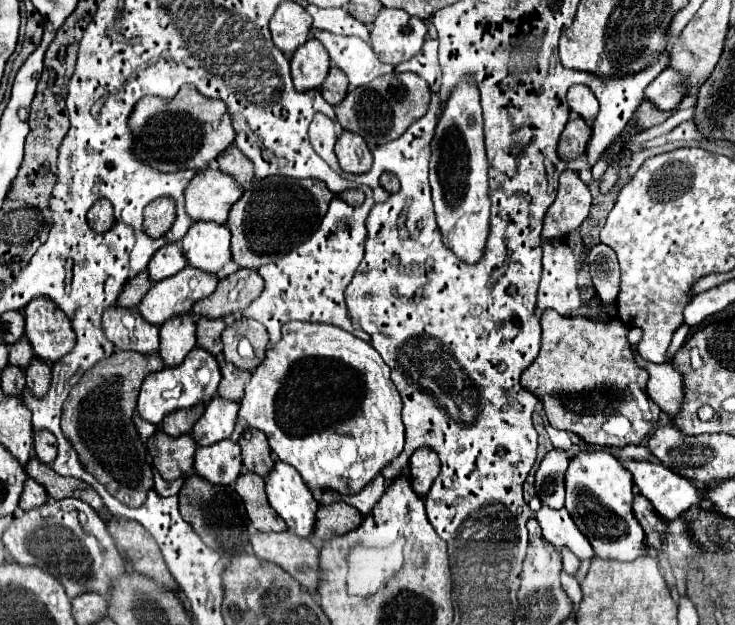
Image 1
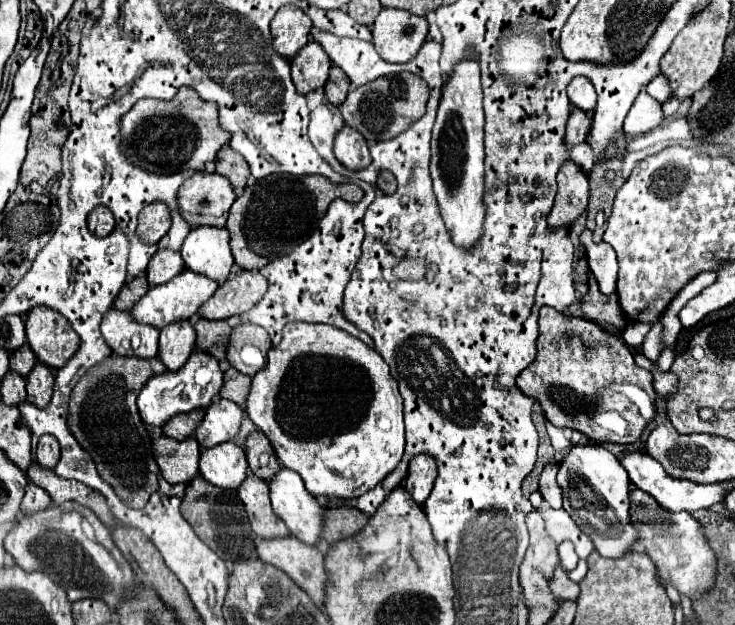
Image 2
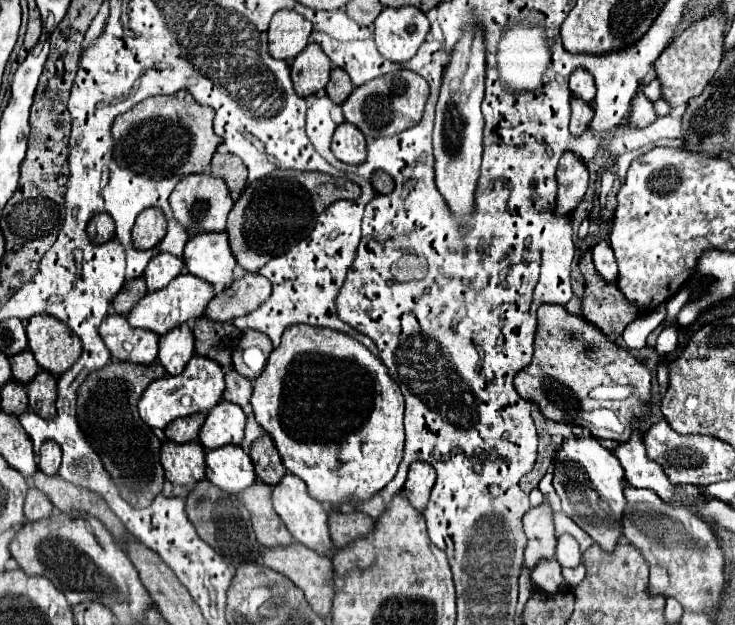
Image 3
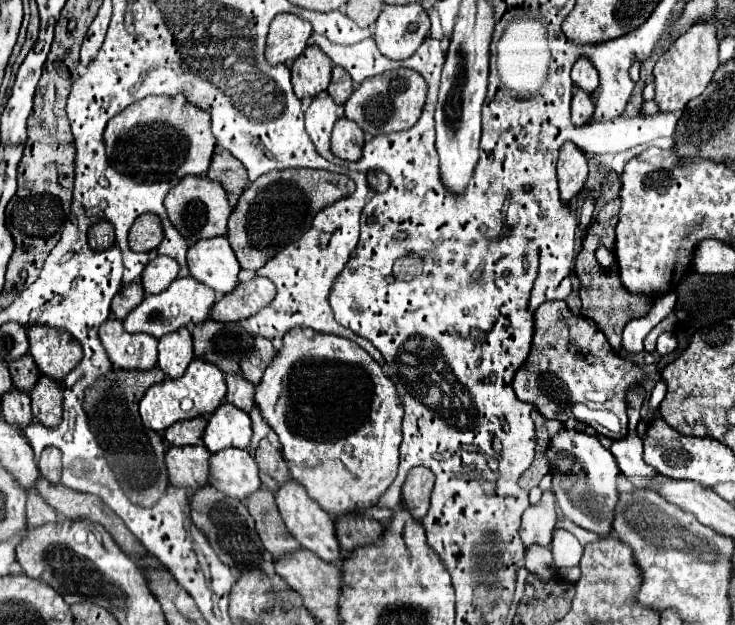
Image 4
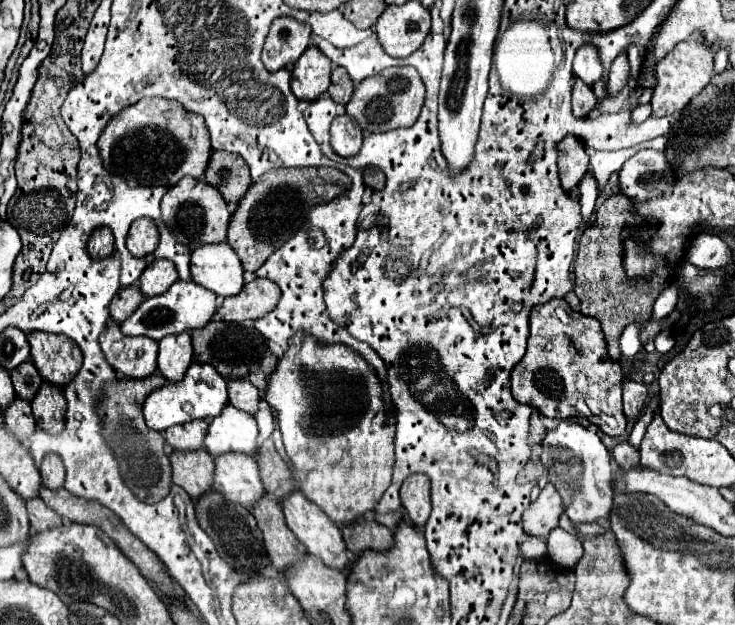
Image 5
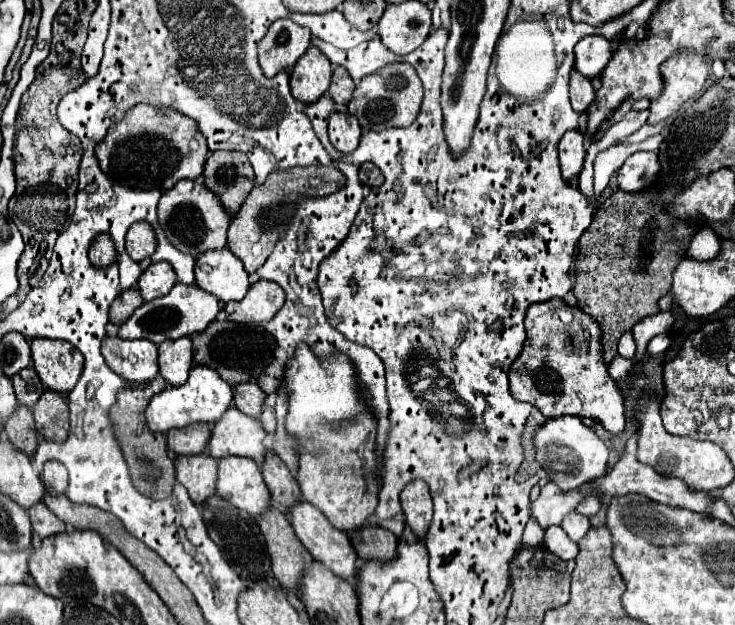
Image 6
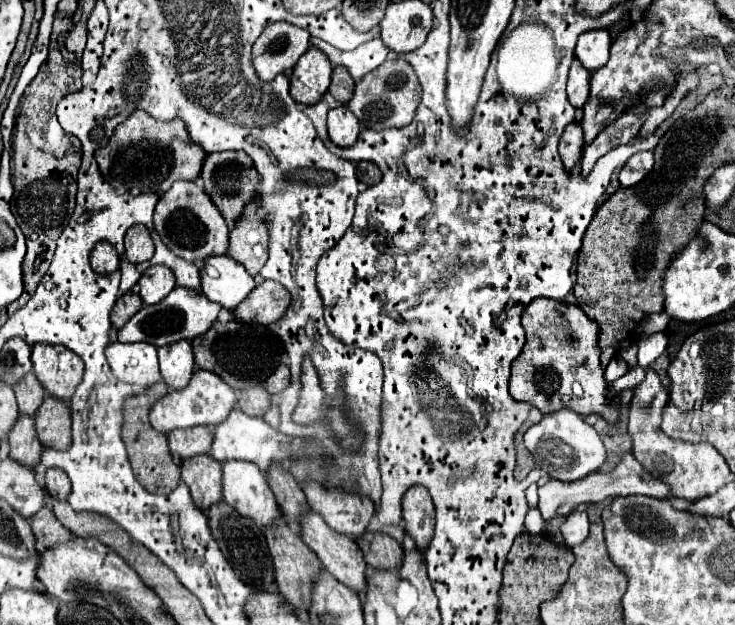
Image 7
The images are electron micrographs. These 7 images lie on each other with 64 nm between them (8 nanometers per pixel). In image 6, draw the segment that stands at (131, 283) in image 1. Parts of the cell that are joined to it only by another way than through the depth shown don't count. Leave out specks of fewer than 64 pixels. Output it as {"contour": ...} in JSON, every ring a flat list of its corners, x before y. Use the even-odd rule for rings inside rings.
{"contour":[[136,288,124,290,122,294,116,296,116,300,110,306,110,320,118,326,124,324,142,302,144,302,144,298,140,296,140,292]]}

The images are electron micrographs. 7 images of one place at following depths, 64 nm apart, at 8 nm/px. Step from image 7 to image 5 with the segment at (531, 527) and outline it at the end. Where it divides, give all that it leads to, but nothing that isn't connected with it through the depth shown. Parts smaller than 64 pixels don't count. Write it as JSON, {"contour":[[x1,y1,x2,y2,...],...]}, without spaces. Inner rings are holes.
{"contour":[[526,538,522,544,522,558,524,560,536,560,536,562,548,558,546,542,540,538]]}

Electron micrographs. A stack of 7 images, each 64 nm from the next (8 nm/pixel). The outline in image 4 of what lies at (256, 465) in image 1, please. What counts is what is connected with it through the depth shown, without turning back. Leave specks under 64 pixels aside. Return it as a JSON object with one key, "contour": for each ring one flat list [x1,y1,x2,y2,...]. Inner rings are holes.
{"contour":[[268,438,260,440,258,448,254,450,254,460,260,466,260,480,268,490,276,492,280,488,280,484,290,480,290,470,286,466,280,450]]}

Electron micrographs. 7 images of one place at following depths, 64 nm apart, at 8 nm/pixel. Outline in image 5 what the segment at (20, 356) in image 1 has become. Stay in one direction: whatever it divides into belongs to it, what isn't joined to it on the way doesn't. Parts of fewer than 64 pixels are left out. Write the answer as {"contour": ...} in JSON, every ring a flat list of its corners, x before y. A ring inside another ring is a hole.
{"contour":[[24,362,22,366,16,366,12,372,10,372,10,378,12,378,12,384,14,384,14,390,16,390,16,396,24,398,24,400,32,400,36,390,40,388,42,384,42,378,36,370,34,364]]}

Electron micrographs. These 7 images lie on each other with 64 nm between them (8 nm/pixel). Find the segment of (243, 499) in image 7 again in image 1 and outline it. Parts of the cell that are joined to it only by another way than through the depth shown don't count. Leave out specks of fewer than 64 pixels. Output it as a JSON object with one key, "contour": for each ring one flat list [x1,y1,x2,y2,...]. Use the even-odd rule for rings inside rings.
{"contour":[[220,440,212,446,198,446,194,454,194,470,212,484,232,484,242,472,240,446,232,440]]}

